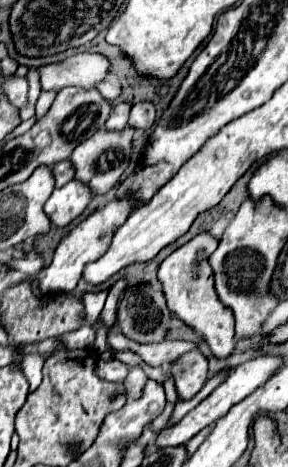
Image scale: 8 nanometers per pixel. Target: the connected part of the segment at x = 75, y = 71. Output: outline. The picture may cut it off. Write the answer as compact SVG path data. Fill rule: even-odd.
M78 52L56 64L38 68L42 90L60 92L64 86L96 88L110 74L110 60L98 52Z

